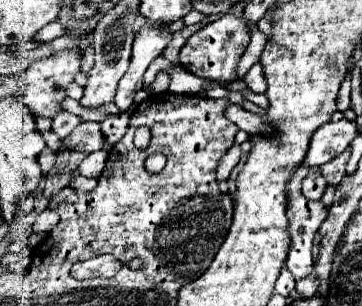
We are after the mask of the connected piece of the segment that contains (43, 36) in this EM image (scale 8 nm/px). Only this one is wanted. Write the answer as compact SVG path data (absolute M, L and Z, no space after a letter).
M53 21L53 23L45 25L45 27L43 27L43 31L37 31L35 41L37 41L37 43L49 43L49 41L53 41L53 39L61 37L63 33L65 33L63 25L61 25L59 21Z

